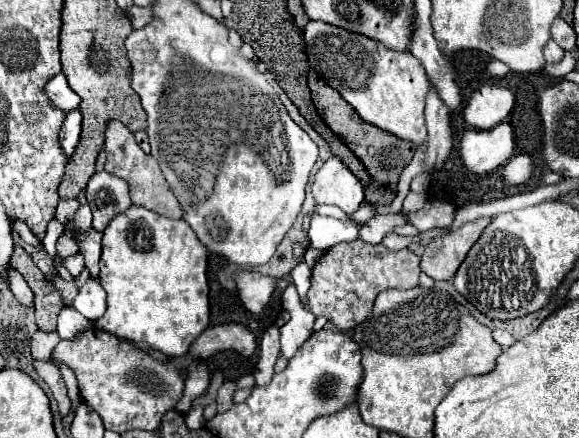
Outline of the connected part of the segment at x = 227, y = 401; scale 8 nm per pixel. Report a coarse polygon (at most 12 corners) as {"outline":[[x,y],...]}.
{"outline":[[224,383],[218,389],[216,413],[228,411],[232,405],[234,383]]}

